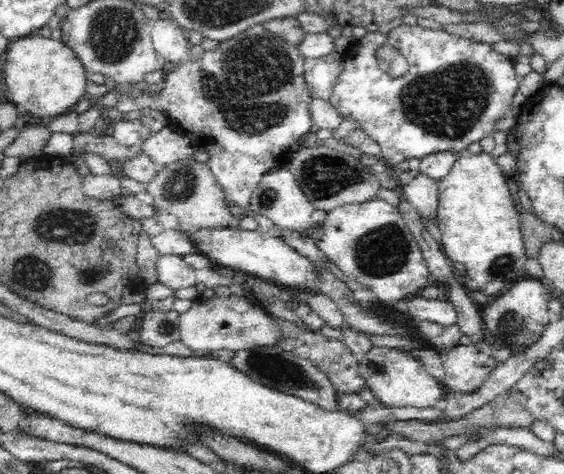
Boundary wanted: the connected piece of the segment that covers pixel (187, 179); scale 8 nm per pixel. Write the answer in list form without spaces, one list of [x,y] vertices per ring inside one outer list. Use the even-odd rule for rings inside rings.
[[[192,156],[167,164],[146,184],[146,191],[154,198],[155,210],[164,209],[175,215],[184,227],[237,226],[242,218],[242,212],[228,206],[224,190],[214,178],[208,163],[200,163]]]

